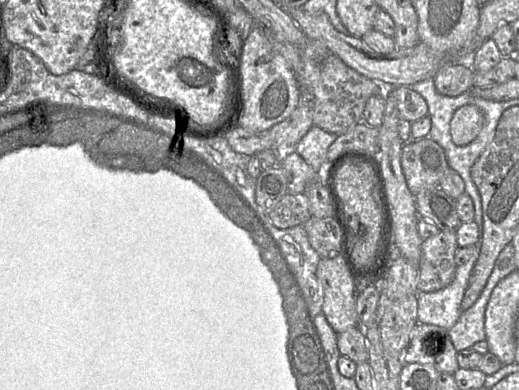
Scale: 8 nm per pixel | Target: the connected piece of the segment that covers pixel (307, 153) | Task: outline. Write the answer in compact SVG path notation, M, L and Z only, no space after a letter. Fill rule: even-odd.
M312 125L296 145L296 152L316 171L322 171L327 164L329 146L339 135L329 133Z

